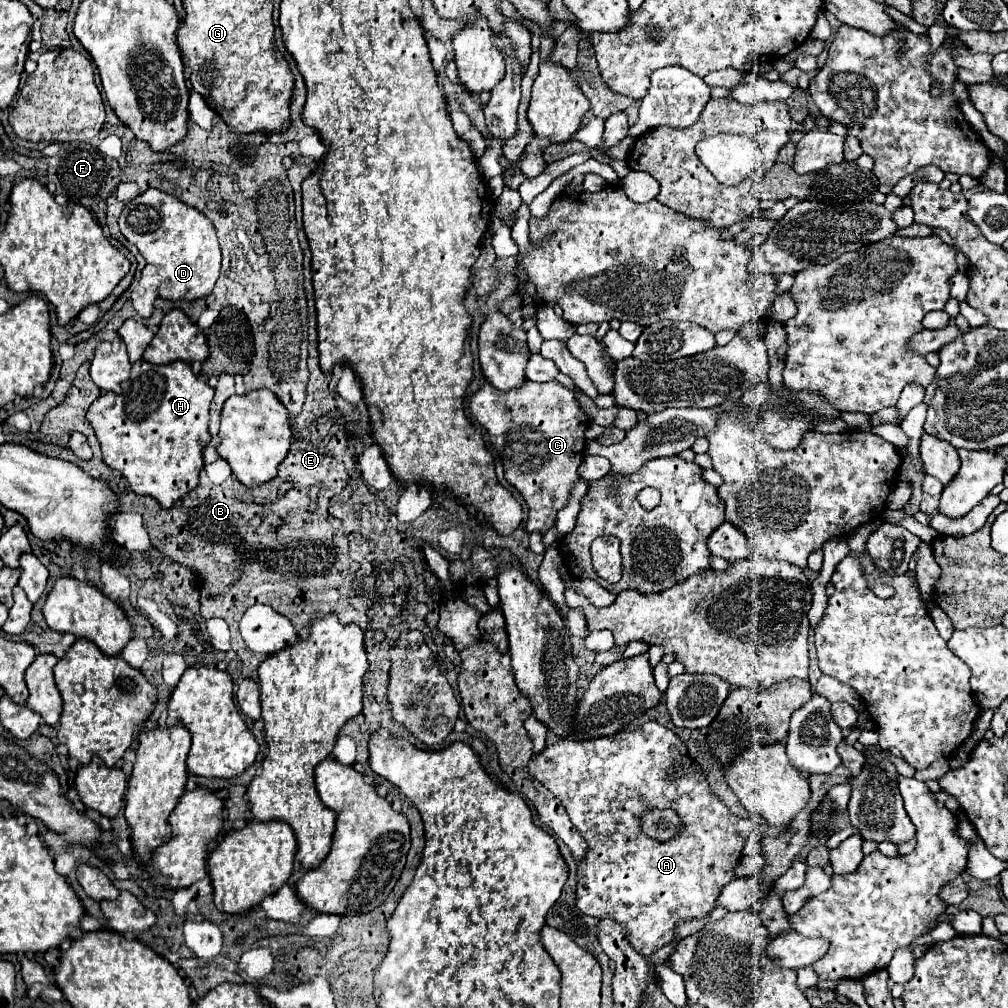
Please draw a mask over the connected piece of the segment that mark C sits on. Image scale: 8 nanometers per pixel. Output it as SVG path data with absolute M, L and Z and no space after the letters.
M484 381L480 389L470 397L468 407L474 419L488 431L490 443L494 445L494 449L498 451L504 463L506 481L514 485L516 491L528 503L526 531L528 533L538 531L544 535L550 527L554 527L556 513L562 507L566 507L566 503L572 497L572 487L580 481L578 465L584 457L584 447L586 447L584 431L588 427L588 417L584 415L578 401L574 399L574 393L556 381L548 381L548 383L524 381L524 385L508 391L500 391L492 383Z

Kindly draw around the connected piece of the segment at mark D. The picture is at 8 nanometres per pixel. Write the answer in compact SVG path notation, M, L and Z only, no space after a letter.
M148 189L124 205L118 225L122 235L138 247L146 263L158 267L162 279L160 297L170 301L194 301L212 293L220 275L222 255L216 229L200 211L164 191Z

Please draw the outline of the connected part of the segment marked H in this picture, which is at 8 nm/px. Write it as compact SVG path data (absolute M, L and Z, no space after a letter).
M140 359L132 365L130 379L122 383L122 393L107 392L100 395L90 405L86 417L100 441L104 463L120 471L128 479L134 493L150 495L168 509L198 485L198 473L204 467L202 447L210 441L208 407L212 397L214 389L206 381L198 379L188 363L176 361L170 365L152 365Z

